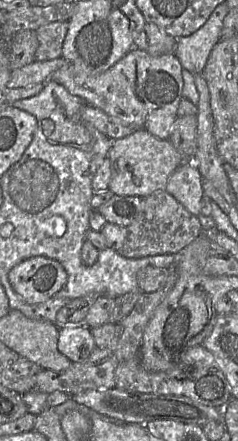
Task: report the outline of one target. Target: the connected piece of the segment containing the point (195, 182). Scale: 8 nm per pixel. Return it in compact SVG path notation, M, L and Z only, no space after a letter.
M193 161L181 164L170 176L165 191L185 209L199 217L204 203L203 177Z

